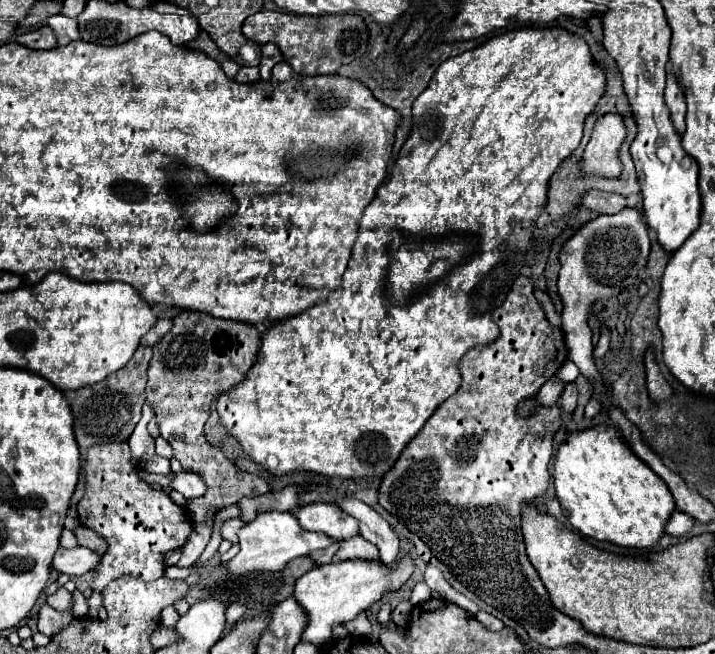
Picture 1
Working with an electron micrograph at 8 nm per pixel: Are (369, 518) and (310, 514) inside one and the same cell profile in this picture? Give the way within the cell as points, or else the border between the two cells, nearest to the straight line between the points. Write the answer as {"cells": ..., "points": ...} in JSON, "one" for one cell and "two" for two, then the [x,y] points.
{"cells":"two","points":[[334,502],[334,504],[337,504],[345,513],[348,513],[349,515],[351,515],[351,517],[355,517],[355,519],[359,521],[360,535]]}

